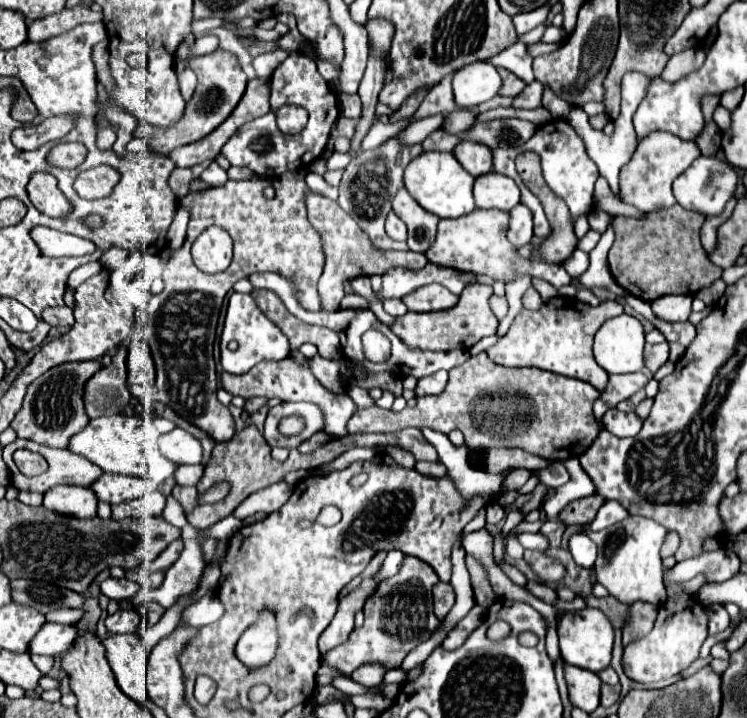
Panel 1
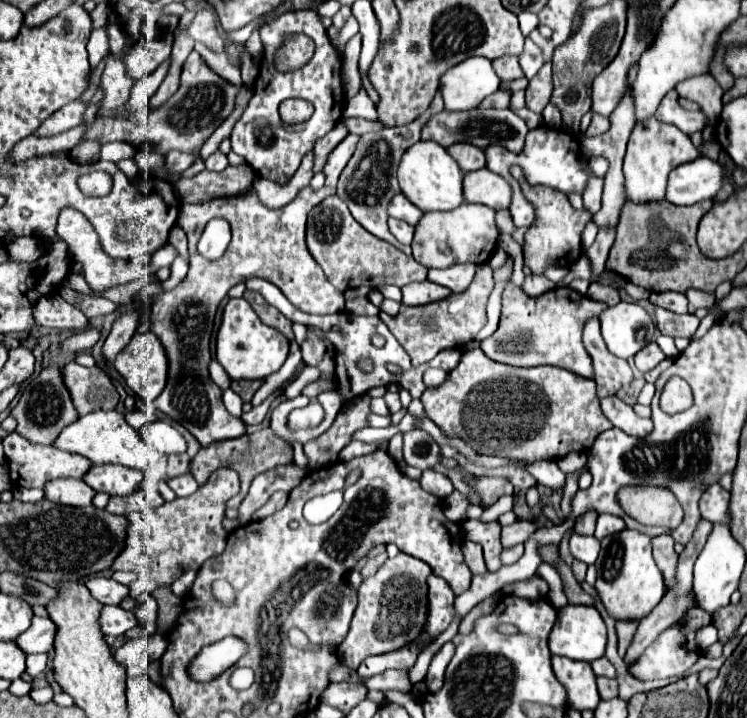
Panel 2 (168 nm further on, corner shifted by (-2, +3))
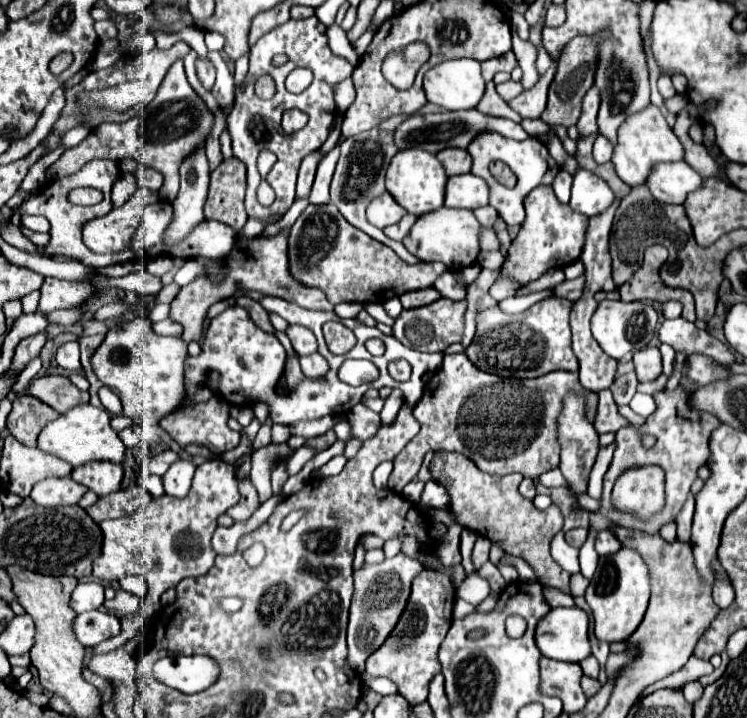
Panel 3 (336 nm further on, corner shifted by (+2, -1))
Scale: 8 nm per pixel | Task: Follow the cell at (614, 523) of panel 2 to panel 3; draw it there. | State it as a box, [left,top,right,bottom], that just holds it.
[596,529,622,557]

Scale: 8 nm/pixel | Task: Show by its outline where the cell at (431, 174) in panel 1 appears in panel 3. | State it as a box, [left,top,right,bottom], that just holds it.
[386,149,448,215]

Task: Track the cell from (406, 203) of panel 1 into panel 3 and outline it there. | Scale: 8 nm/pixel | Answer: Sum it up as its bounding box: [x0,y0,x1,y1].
[366,193,406,229]

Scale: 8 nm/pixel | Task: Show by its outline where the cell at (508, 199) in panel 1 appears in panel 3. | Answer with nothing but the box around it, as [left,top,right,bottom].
[446,175,488,209]

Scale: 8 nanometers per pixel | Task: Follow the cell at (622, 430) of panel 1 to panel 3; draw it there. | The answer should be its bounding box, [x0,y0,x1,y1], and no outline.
[594,391,628,433]

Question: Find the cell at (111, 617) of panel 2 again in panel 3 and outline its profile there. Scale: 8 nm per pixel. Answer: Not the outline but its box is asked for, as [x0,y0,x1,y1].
[74,611,120,649]

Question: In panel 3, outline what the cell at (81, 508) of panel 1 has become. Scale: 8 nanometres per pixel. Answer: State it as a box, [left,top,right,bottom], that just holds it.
[30,477,88,507]

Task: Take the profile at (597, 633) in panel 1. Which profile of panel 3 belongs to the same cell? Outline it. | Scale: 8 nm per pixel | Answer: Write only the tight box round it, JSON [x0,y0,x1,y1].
[536,607,590,661]

